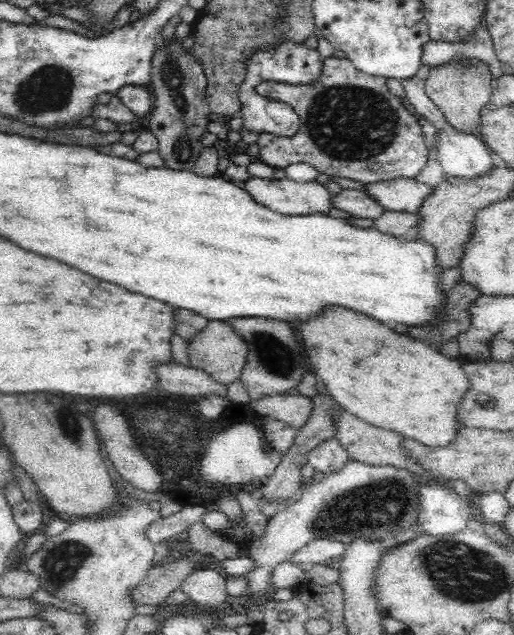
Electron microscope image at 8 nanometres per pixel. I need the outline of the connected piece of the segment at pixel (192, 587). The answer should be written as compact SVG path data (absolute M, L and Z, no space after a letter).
M201 566L189 574L181 584L180 589L189 597L189 600L196 603L199 607L207 611L213 611L217 605L226 600L225 579L223 572L217 567Z

